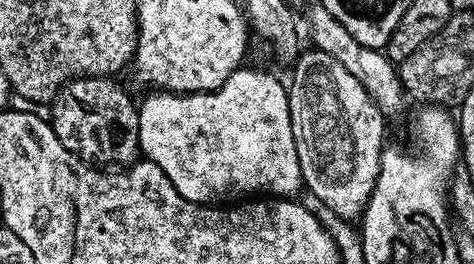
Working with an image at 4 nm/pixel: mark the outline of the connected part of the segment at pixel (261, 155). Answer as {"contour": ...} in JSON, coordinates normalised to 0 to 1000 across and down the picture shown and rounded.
{"contour":[[[513,250],[451,348],[378,356],[327,345],[308,383],[297,383],[291,443],[297,587],[338,629],[338,644],[354,659],[354,689],[371,705],[390,758],[409,773],[449,777],[492,712],[502,727],[612,750],[639,708],[633,614],[624,598],[624,538],[612,473],[608,333],[597,307],[593,318],[582,292],[561,273],[542,273],[536,258]]]}

